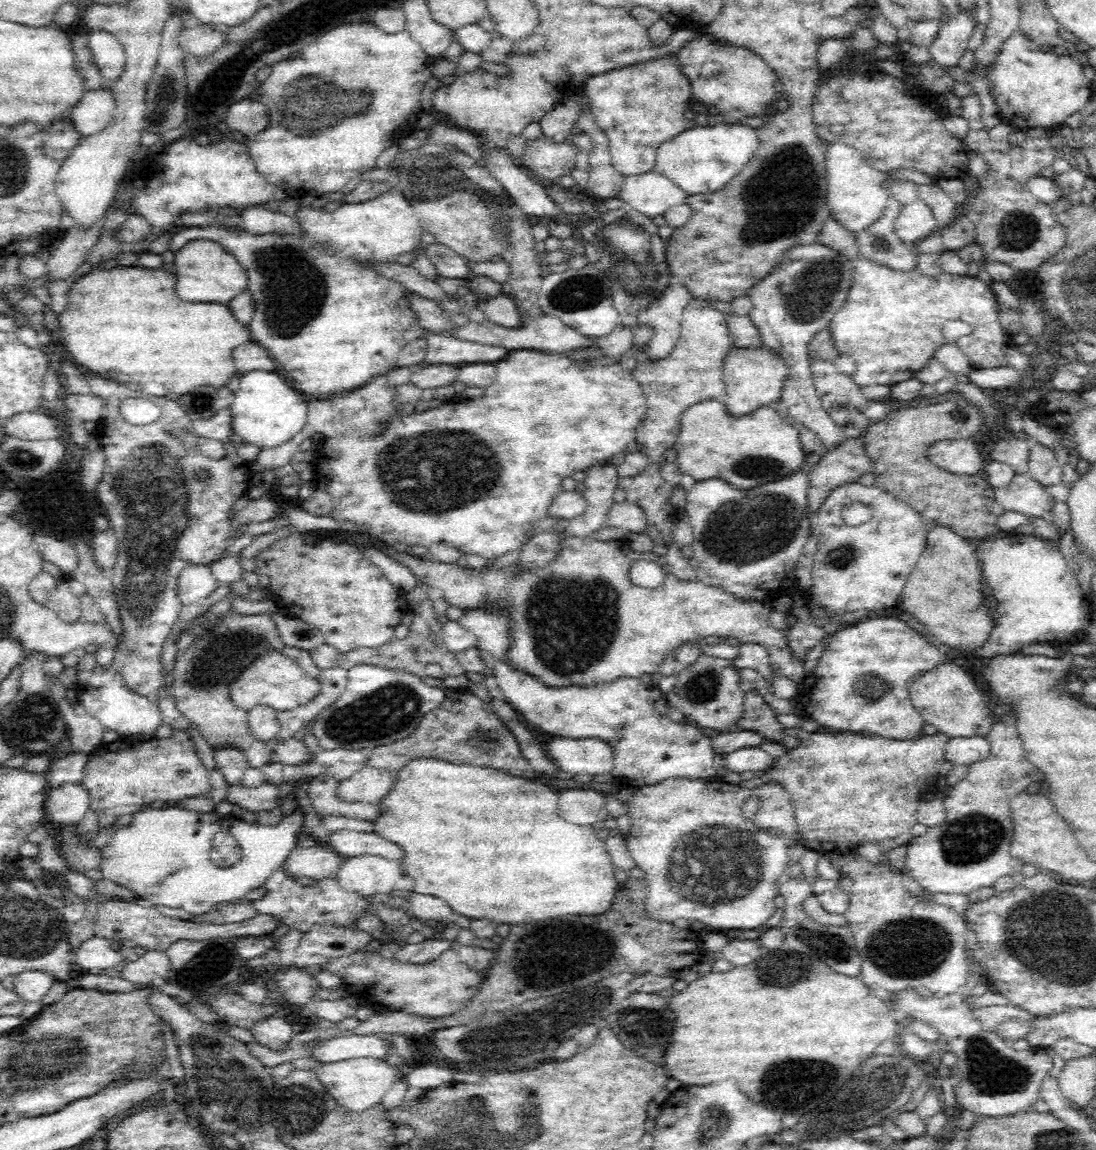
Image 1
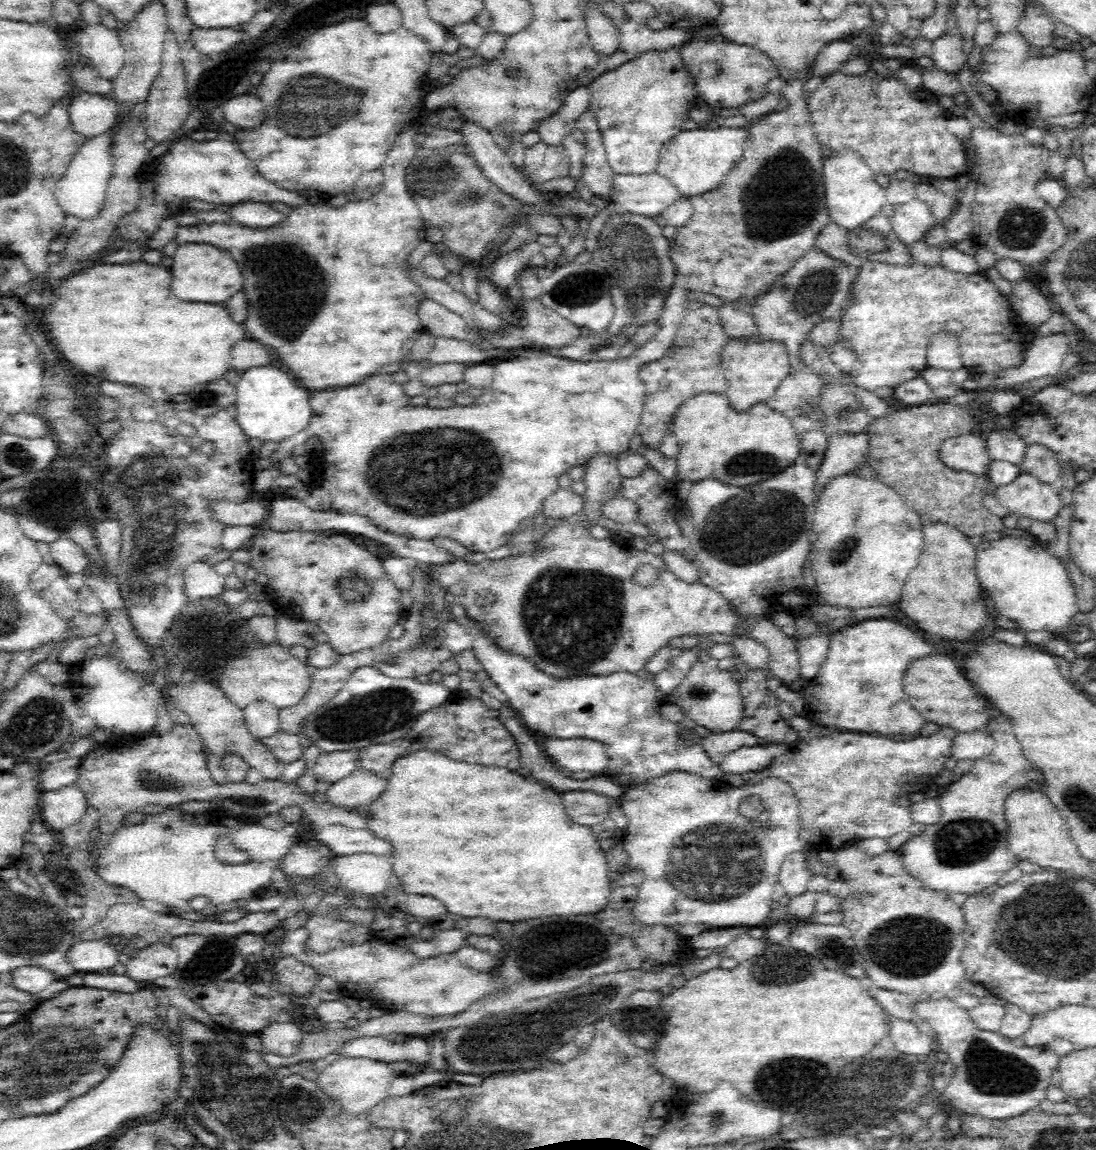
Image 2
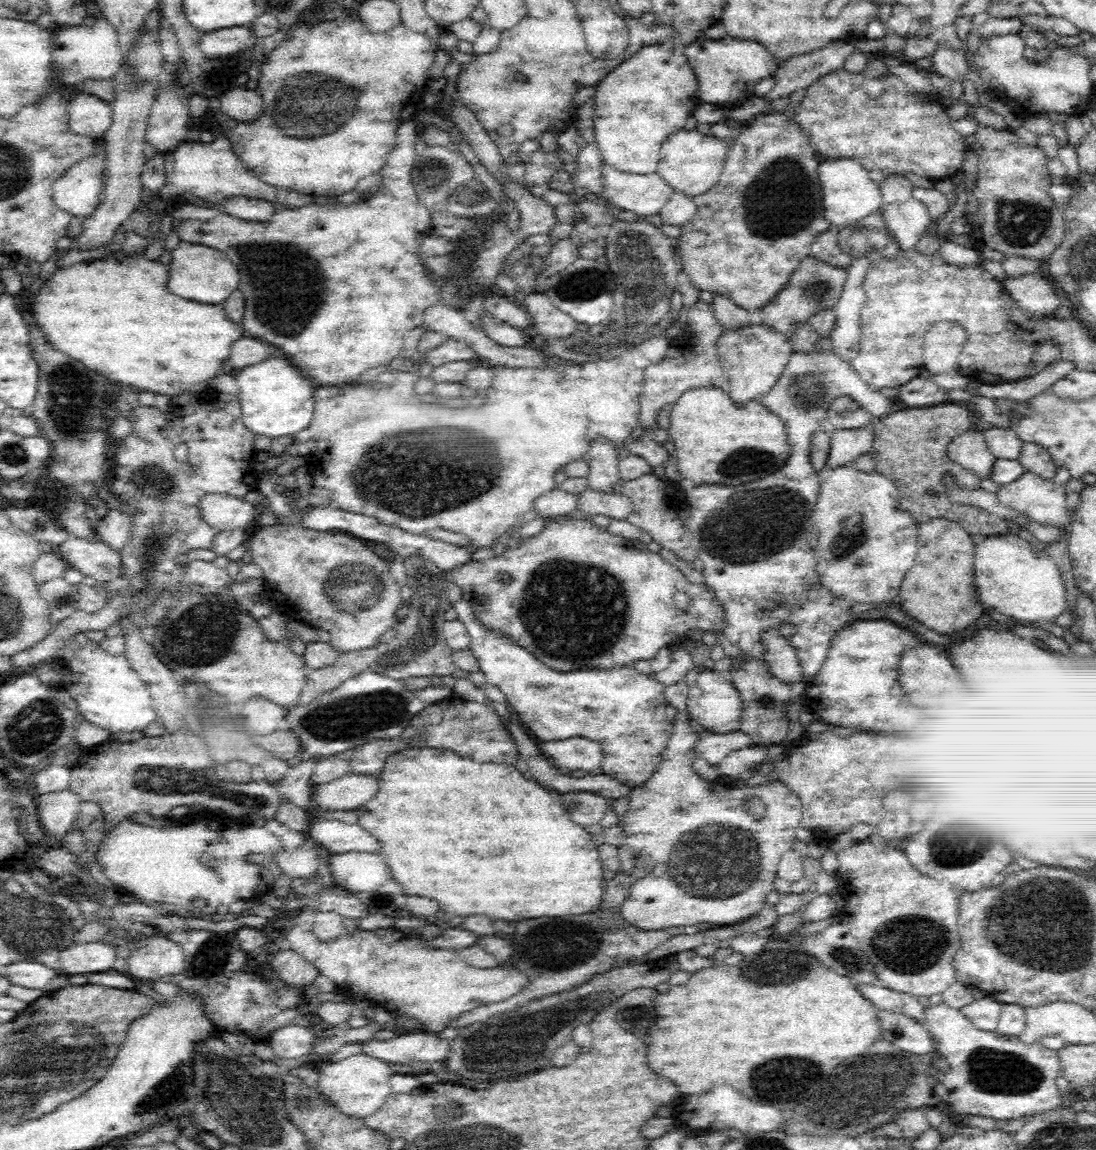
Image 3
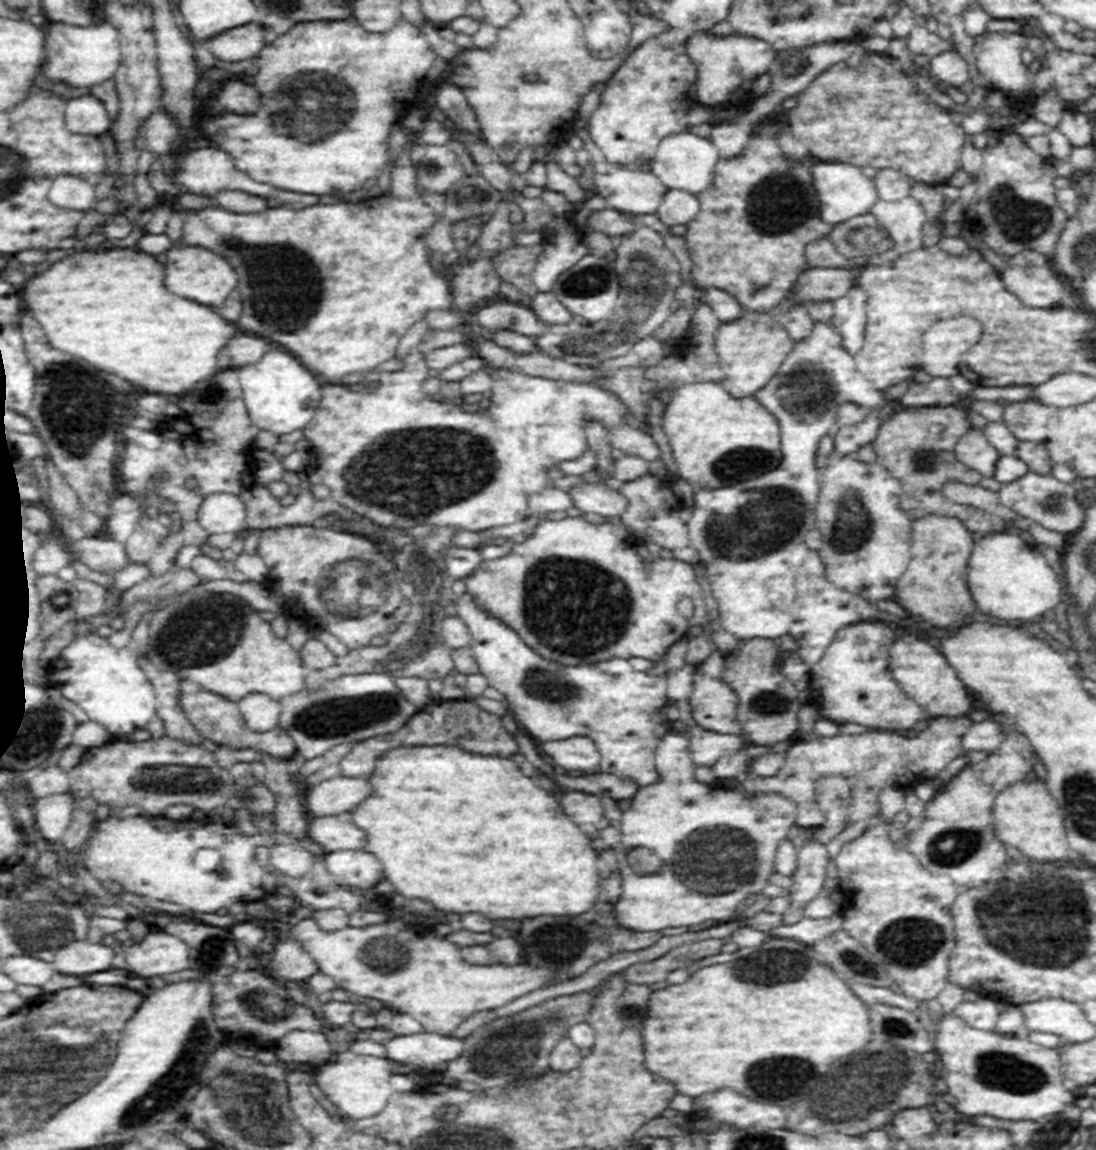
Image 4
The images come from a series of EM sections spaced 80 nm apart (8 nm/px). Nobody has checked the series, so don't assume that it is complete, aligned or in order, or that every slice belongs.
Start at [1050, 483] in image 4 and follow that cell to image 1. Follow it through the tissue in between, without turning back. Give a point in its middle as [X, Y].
[1024, 495]

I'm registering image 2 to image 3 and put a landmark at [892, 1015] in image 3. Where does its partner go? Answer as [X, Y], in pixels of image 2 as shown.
[892, 1015]

